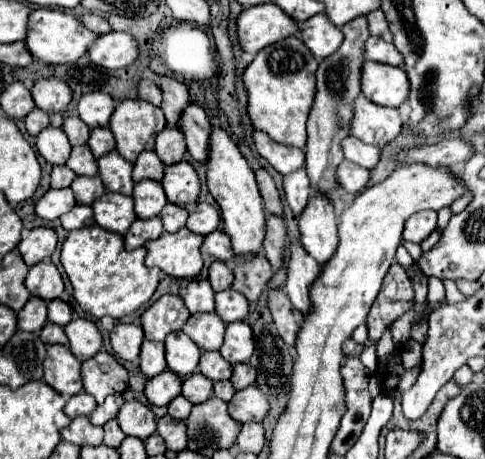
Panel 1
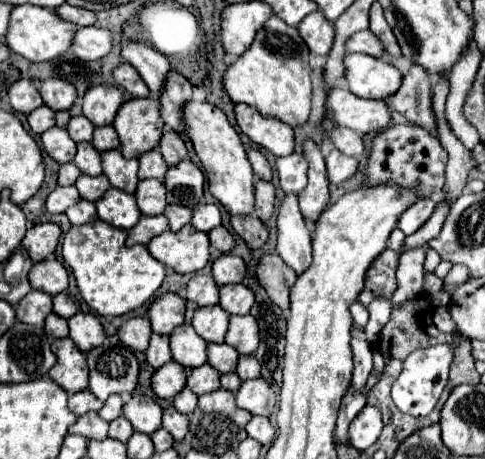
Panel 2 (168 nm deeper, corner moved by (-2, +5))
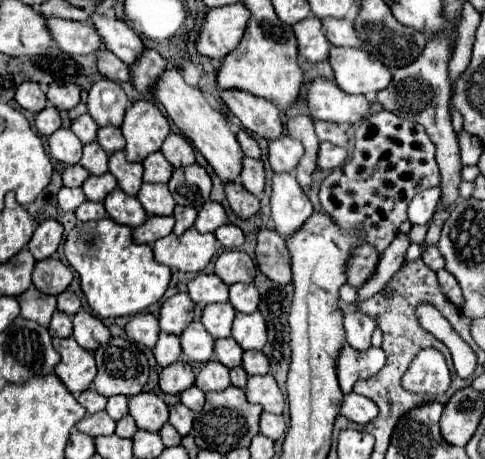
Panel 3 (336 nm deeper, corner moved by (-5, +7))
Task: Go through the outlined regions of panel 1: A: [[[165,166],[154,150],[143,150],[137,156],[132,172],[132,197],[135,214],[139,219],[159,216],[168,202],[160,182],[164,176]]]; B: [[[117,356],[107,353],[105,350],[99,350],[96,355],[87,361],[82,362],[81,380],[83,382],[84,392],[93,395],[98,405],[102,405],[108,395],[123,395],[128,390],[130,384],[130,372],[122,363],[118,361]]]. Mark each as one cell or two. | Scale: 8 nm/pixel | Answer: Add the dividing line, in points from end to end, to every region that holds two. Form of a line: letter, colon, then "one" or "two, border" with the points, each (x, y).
A: two, border (159, 182), (152, 179), (144, 179), (134, 184)
B: one

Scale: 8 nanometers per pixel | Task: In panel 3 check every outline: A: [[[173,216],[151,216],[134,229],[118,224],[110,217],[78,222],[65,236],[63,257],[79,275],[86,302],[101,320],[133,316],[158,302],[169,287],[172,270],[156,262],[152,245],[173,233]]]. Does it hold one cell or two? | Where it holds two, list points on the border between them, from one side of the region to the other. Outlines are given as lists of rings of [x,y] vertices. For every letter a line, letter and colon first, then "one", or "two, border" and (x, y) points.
A: two, border (133, 229), (132, 240), (134, 242), (147, 243), (151, 246)

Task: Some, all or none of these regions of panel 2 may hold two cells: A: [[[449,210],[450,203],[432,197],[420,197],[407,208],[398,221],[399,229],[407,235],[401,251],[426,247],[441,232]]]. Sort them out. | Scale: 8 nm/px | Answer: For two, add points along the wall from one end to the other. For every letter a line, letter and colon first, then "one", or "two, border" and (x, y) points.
A: two, border (437, 200), (431, 215), (413, 233), (407, 235)

